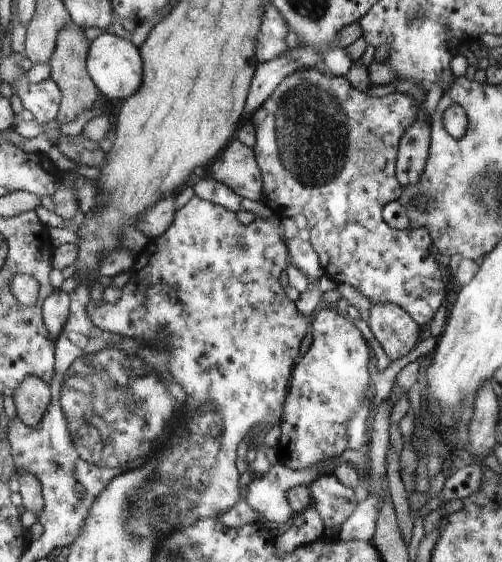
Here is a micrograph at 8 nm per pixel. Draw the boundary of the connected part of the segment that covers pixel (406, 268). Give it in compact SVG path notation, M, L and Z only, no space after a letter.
M308 68L295 71L287 78L284 78L277 88L272 92L272 95L253 113L251 116L252 124L254 124L255 140L254 155L257 156L257 164L261 167L261 174L263 179L263 199L266 206L272 210L272 213L277 218L287 219L295 218L298 214L303 214L308 221L307 230L310 232L310 244L316 250L320 260L320 266L324 270L326 278L330 278L336 285L350 284L359 290L371 304L378 304L378 302L392 302L400 306L419 327L422 332L426 326L430 324L432 316L436 314L436 310L442 306L444 300L444 282L442 282L442 274L436 266L436 260L432 256L433 243L430 234L423 229L408 229L406 231L392 230L384 220L382 220L382 208L392 202L398 200L404 193L404 188L397 179L396 165L398 158L398 149L400 148L400 141L402 134L411 126L414 119L414 113L417 113L414 108L414 100L394 92L384 97L374 97L368 93L359 92L354 89L344 77L336 77L329 74L322 74L317 68Z

